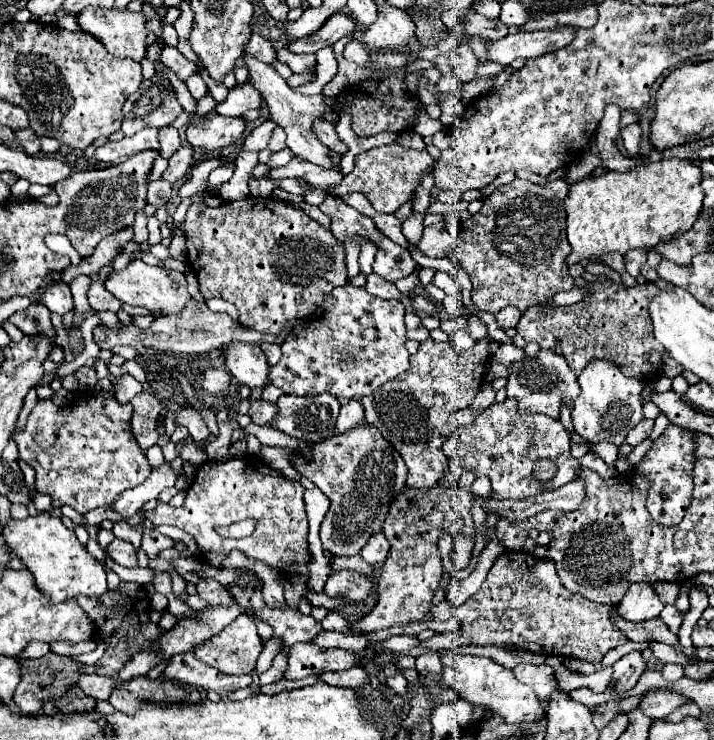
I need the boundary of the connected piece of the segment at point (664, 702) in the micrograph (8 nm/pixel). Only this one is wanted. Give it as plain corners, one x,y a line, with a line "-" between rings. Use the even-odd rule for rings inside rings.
649,690
639,702
639,710
649,718
667,718
673,708
681,706
685,700
673,690

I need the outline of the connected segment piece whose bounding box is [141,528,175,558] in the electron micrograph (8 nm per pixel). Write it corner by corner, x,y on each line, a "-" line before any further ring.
143,532
143,542
141,542
141,548
145,550
147,558
159,558
159,552
163,552
165,548
171,548
175,542
171,538
165,538
163,534
159,532

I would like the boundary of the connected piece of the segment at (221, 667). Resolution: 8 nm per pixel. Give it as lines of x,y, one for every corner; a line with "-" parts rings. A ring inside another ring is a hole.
243,612
227,628
223,628
219,634
205,640
203,644
197,644
193,648
193,654
223,674
249,674
255,668
255,662
257,662
261,650
263,650
263,640
257,634
255,622
249,614

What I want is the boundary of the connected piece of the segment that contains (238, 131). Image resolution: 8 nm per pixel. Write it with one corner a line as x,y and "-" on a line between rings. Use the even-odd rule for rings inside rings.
215,116
213,120
203,120
199,126
187,128
187,140
191,146
205,150
219,150
235,144
243,138
247,128
245,118

